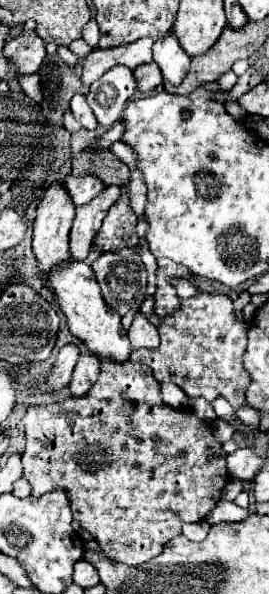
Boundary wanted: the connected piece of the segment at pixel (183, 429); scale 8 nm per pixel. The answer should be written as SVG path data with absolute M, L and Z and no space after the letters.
M103 361L101 363L101 375L99 375L97 383L91 387L91 391L87 391L87 395L83 395L79 399L67 397L65 401L51 403L51 405L31 405L23 413L23 425L25 425L25 435L27 435L27 447L25 447L25 453L23 453L23 477L29 479L31 487L33 487L31 495L41 497L43 493L47 493L51 489L67 491L69 501L71 501L73 519L79 521L79 525L87 533L93 535L93 539L99 543L99 547L111 559L127 563L127 565L141 565L141 563L151 561L153 557L157 557L163 551L163 547L171 539L175 539L181 533L181 527L185 523L203 521L213 511L217 501L221 499L221 491L225 489L225 485L229 481L229 473L227 473L227 467L225 467L227 453L223 453L223 445L215 439L211 423L201 421L191 411L183 411L183 409L175 409L171 405L165 405L161 401L161 385L151 375L151 369L147 365L139 365L139 363L131 363L131 361L127 361L127 363Z

